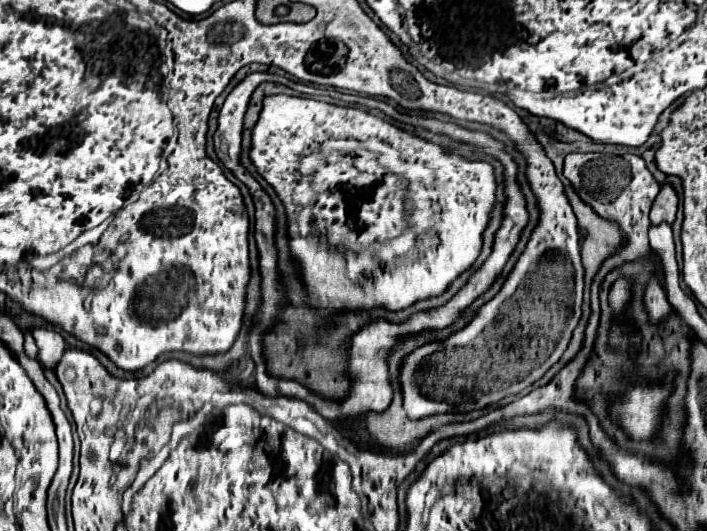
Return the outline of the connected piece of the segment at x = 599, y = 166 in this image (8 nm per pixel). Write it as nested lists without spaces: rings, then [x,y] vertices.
[[[568,153],[564,159],[564,177],[576,187],[582,201],[592,205],[600,217],[620,223],[626,237],[638,237],[640,255],[648,255],[648,227],[650,227],[650,205],[660,191],[660,183],[652,177],[646,163],[638,155],[628,153],[628,161],[620,155],[602,153]]]

